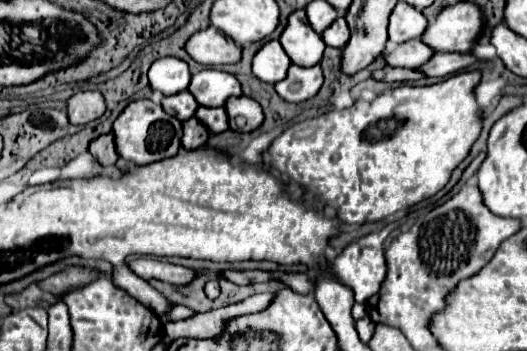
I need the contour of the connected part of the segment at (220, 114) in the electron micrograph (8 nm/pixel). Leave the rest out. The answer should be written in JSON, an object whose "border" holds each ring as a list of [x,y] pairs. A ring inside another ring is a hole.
{"border":[[[199,106],[197,112],[195,112],[197,120],[201,120],[213,134],[217,132],[223,132],[227,130],[227,112],[225,108],[205,108],[205,106]]]}

